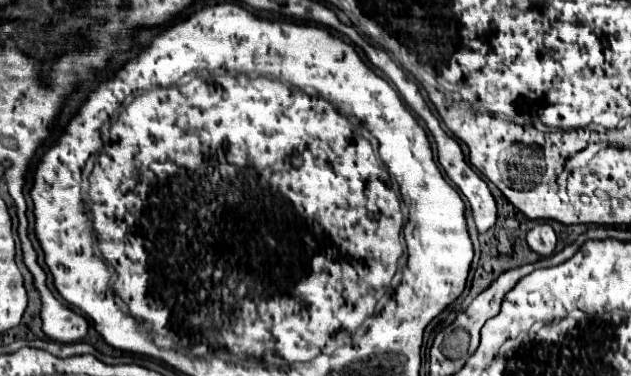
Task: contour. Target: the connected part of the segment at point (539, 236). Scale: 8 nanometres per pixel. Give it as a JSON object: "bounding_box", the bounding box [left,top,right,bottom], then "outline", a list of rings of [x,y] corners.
{"bounding_box":[526,223,556,257],"outline":[[[540,223],[532,231],[528,231],[526,241],[528,241],[528,247],[540,257],[550,257],[556,249],[556,233],[548,223]]]}

